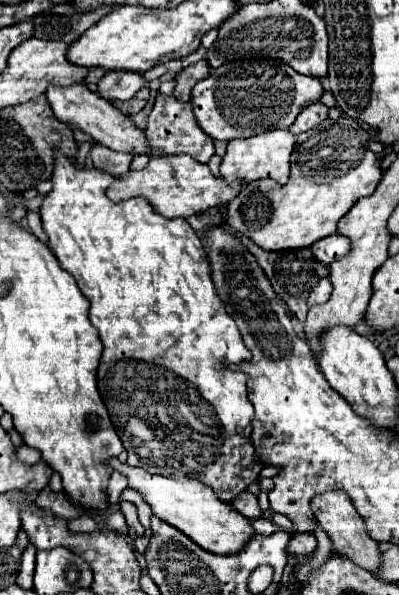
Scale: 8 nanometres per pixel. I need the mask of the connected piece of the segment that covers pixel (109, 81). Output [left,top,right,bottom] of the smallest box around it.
[97,72,145,100]

